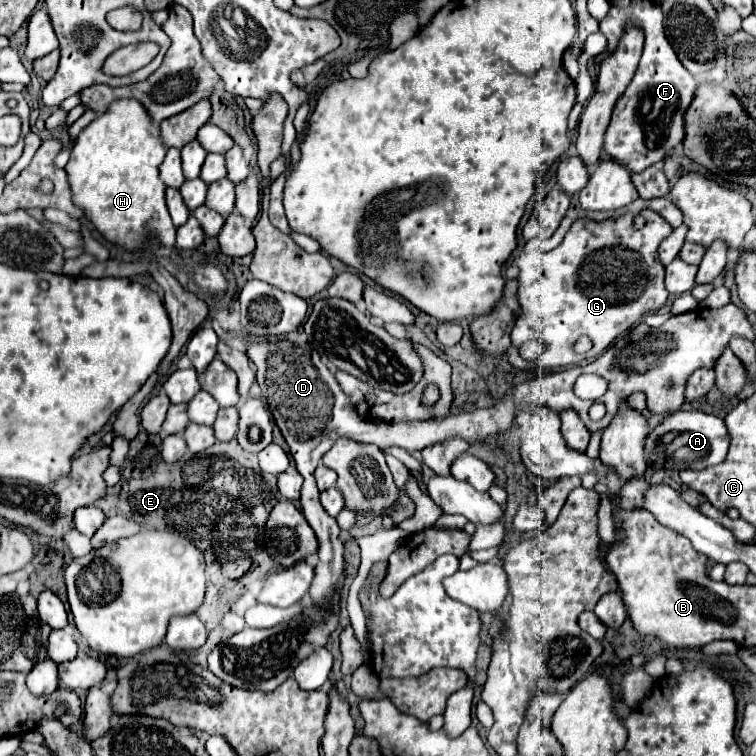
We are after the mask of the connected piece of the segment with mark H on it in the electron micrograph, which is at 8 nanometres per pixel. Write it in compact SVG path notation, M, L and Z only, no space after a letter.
M120 98L110 102L104 114L98 114L76 138L76 144L70 152L70 160L66 164L66 172L70 178L70 188L74 188L74 200L82 210L86 210L86 218L98 228L98 232L128 250L140 248L148 234L158 232L162 246L174 248L176 244L176 228L170 220L166 208L166 184L160 180L158 166L164 162L166 148L160 138L160 126L150 118L148 110L136 98Z

